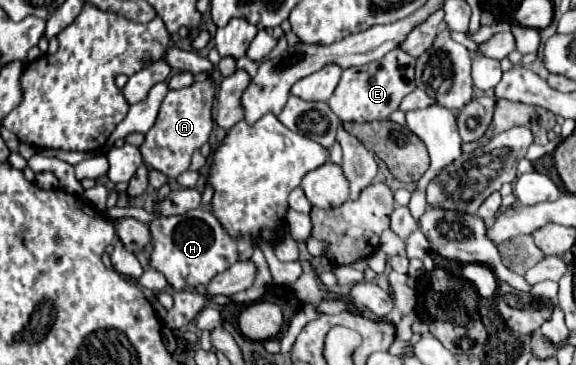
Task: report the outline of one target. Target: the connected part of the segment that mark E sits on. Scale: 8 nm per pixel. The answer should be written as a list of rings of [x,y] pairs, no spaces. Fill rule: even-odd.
[[[394,49],[386,53],[382,59],[372,61],[370,65],[350,67],[344,69],[342,79],[332,93],[328,105],[340,117],[340,121],[354,121],[354,123],[370,123],[376,119],[388,119],[394,109],[398,109],[400,101],[416,89],[414,85],[414,65],[416,59],[408,53]]]

